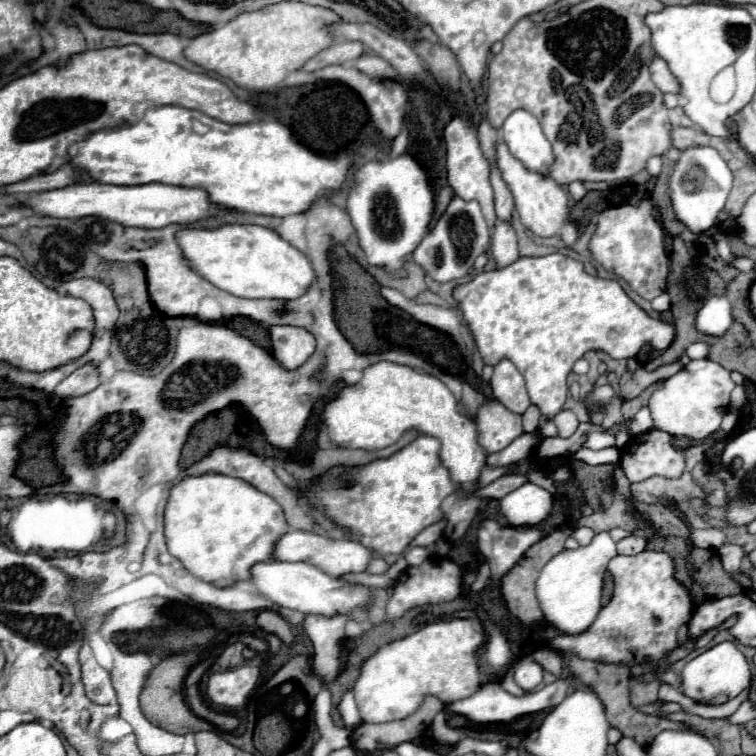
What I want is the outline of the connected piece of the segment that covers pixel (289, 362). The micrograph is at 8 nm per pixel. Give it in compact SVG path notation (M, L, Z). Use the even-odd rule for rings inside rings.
M273 326L271 342L275 360L287 370L299 368L315 352L313 334L297 326Z

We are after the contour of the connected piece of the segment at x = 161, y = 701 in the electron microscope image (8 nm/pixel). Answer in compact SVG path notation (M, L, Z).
M185 652L185 654L175 654L175 656L169 656L165 658L161 664L157 664L153 668L153 672L149 674L149 680L147 680L147 686L145 690L141 692L141 710L145 712L145 718L159 726L159 728L165 728L167 732L173 732L173 734L187 734L187 732L201 732L201 730L215 730L215 726L207 720L201 720L199 716L195 716L191 712L191 708L185 704L185 698L183 698L183 682L185 682L185 676L189 674L189 670L199 664L201 656L197 652Z

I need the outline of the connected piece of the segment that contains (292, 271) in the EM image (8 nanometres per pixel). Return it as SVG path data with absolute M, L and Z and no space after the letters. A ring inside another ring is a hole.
M227 224L217 230L183 228L177 234L177 242L197 274L239 298L293 300L303 296L315 282L315 270L309 258L277 232L263 226Z

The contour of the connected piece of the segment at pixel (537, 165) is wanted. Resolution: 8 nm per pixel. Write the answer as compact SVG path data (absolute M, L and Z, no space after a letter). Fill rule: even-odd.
M515 110L507 116L501 126L501 138L505 140L509 152L525 164L531 172L547 172L553 162L551 144L545 138L539 120L527 110Z

